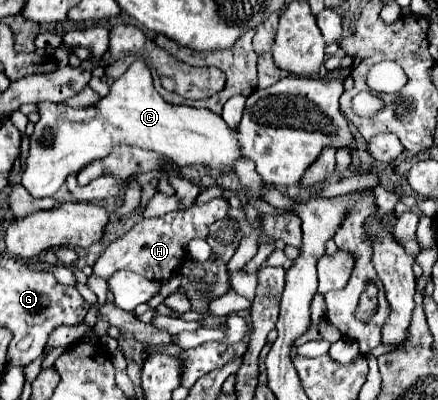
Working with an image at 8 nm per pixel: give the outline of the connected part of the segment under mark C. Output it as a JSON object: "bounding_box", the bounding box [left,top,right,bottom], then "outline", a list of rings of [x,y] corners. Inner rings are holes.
{"bounding_box":[21,59,355,199],"outline":[[[137,59],[95,107],[71,109],[63,103],[39,103],[41,119],[29,137],[31,147],[21,183],[35,199],[51,197],[69,173],[81,171],[89,161],[109,155],[111,147],[127,143],[161,153],[181,167],[195,163],[207,165],[213,173],[229,173],[239,157],[249,157],[255,161],[256,171],[265,183],[289,187],[303,177],[305,169],[319,157],[325,145],[337,149],[349,147],[353,151],[355,141],[351,129],[339,111],[343,81],[345,77],[323,81],[291,75],[267,89],[255,89],[247,97],[239,129],[233,131],[221,115],[209,109],[173,107],[165,103],[153,87],[149,67]]]}

